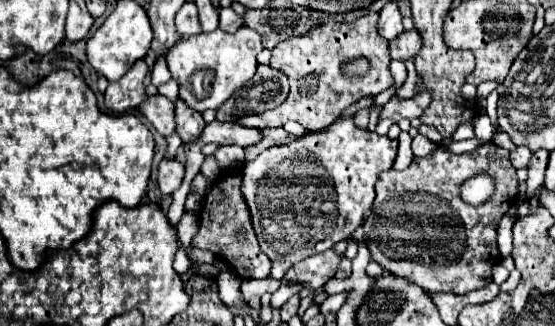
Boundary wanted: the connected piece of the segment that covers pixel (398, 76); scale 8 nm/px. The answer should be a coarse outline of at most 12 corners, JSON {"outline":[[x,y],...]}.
{"outline":[[391,62],[395,90],[401,88],[407,77],[403,62]]}

